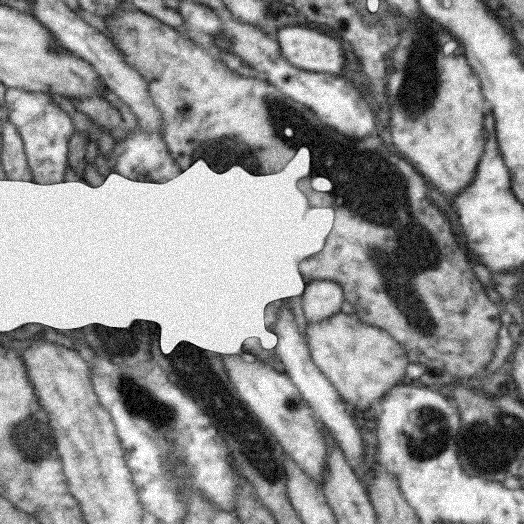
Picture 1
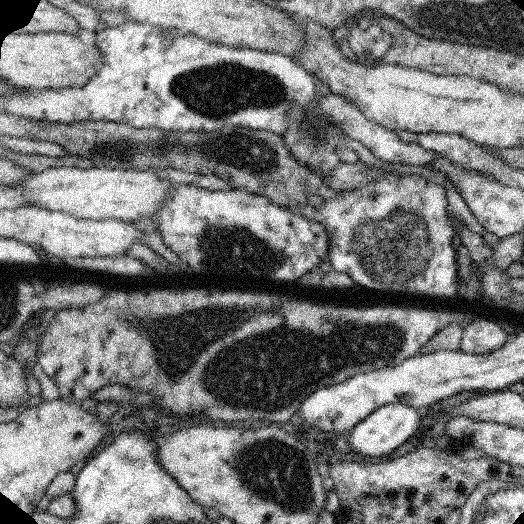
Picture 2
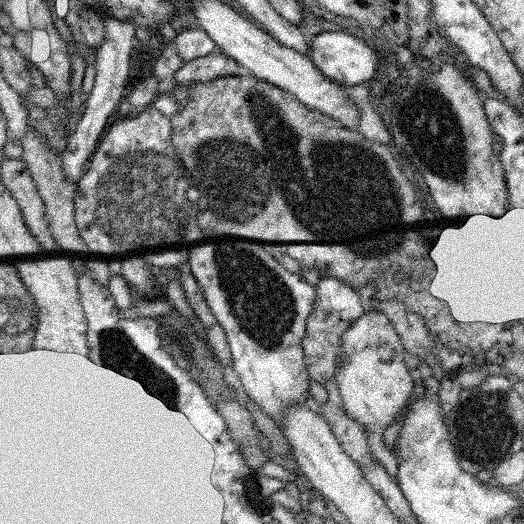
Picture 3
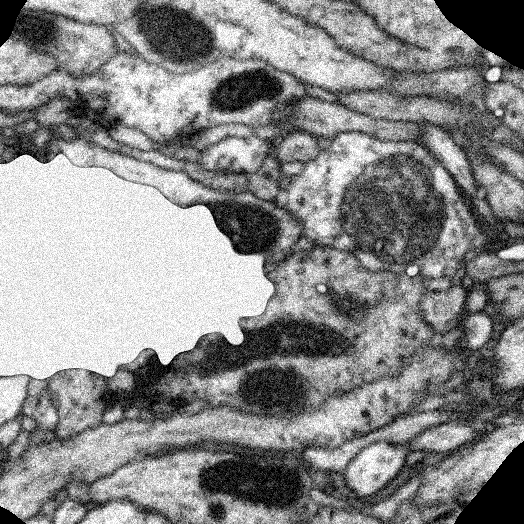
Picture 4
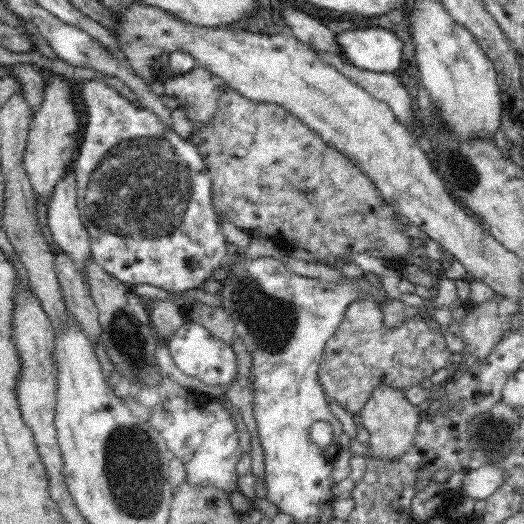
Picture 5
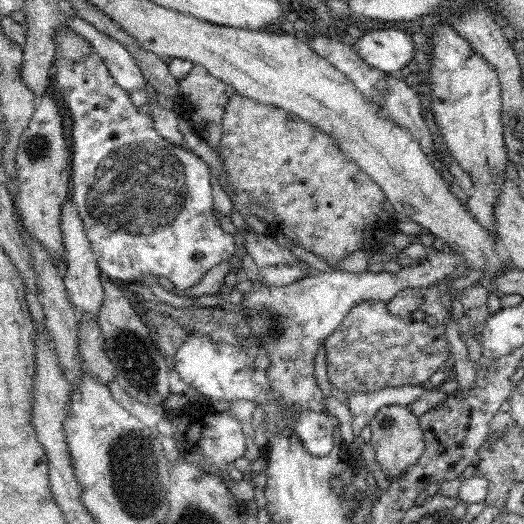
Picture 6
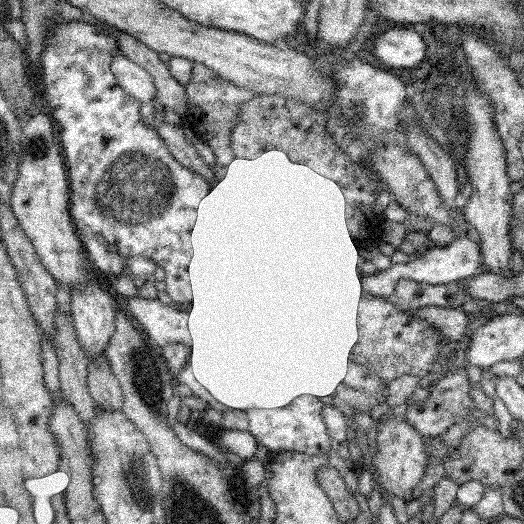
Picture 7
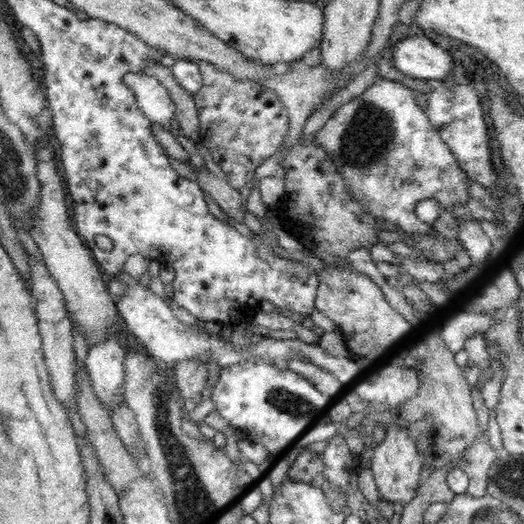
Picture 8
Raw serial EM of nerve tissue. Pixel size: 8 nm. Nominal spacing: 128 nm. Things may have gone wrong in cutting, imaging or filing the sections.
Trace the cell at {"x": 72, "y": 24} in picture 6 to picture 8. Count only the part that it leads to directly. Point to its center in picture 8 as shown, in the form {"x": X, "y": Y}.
{"x": 151, "y": 98}

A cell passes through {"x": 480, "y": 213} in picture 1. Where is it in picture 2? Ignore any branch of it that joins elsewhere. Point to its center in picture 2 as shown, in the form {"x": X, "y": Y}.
{"x": 121, "y": 492}

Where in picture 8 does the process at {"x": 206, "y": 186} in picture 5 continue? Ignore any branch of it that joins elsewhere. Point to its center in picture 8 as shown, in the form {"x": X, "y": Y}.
{"x": 120, "y": 183}

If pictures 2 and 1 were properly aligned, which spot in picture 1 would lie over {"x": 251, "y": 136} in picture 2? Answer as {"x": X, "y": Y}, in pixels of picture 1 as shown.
{"x": 165, "y": 359}

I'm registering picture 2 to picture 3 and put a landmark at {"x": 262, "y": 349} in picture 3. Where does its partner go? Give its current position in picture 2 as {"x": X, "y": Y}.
{"x": 190, "y": 216}

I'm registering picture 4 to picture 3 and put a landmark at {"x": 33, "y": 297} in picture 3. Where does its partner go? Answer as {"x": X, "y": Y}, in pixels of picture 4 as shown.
{"x": 355, "y": 49}

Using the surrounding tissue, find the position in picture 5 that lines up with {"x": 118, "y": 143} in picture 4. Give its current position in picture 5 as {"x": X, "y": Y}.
{"x": 254, "y": 448}

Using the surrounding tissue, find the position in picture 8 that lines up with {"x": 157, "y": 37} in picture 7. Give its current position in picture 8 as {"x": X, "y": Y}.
{"x": 162, "y": 43}

